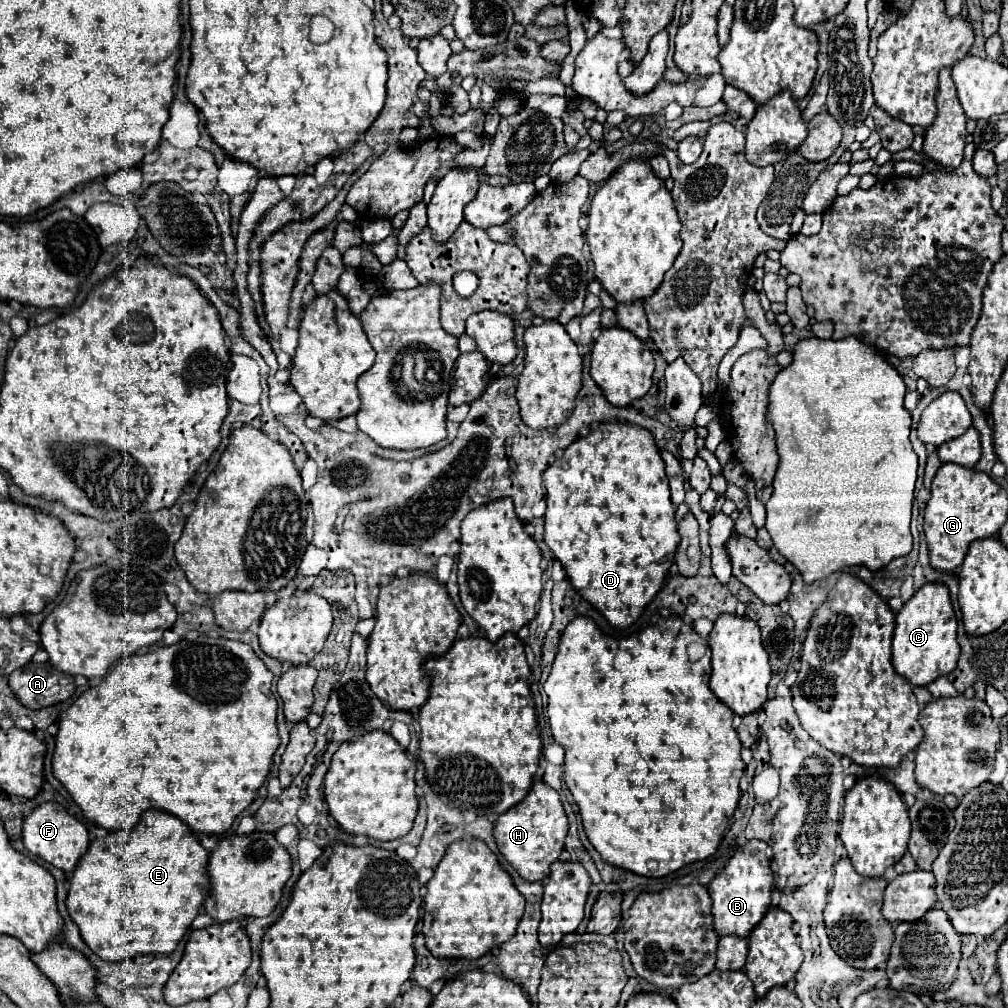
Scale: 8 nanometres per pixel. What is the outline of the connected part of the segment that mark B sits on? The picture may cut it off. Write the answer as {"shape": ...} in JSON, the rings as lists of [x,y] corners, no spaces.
{"shape":[[[758,839],[746,841],[734,851],[726,867],[708,883],[708,893],[712,897],[714,929],[718,935],[742,935],[748,937],[750,931],[760,923],[762,915],[770,907],[770,891],[774,887],[768,845]]]}

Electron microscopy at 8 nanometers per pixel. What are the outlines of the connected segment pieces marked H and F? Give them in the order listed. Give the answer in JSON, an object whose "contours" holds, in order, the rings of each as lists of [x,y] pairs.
{"contours":[[[[534,781],[524,801],[520,801],[498,817],[498,823],[494,827],[494,839],[498,851],[520,873],[520,877],[524,877],[526,881],[542,881],[550,873],[550,863],[558,859],[564,847],[566,831],[568,819],[558,793],[544,781]]],[[[46,801],[38,805],[26,819],[24,819],[24,829],[22,829],[22,843],[24,847],[32,853],[42,857],[44,861],[52,863],[54,867],[62,871],[72,871],[78,863],[78,859],[88,851],[90,839],[86,825],[78,821],[76,817],[68,815],[66,809],[56,803],[56,801]]]]}

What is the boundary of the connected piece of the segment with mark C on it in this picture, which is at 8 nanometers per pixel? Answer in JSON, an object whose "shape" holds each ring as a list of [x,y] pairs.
{"shape":[[[944,583],[922,585],[910,601],[896,613],[896,629],[892,639],[892,665],[912,685],[928,685],[940,675],[948,675],[958,661],[960,647],[956,641],[956,613]]]}

